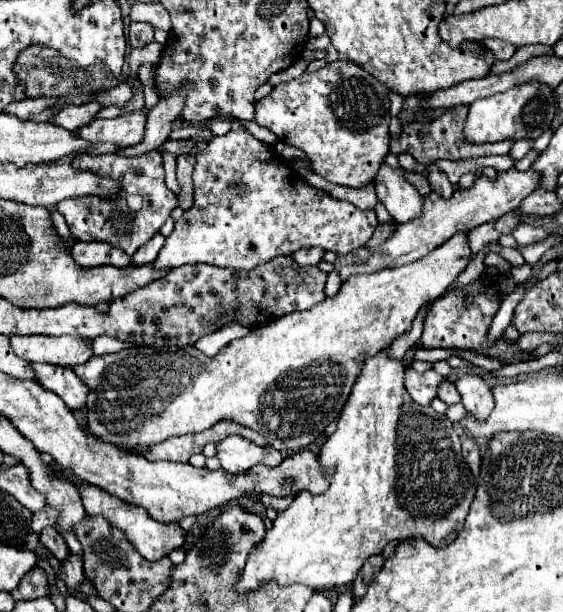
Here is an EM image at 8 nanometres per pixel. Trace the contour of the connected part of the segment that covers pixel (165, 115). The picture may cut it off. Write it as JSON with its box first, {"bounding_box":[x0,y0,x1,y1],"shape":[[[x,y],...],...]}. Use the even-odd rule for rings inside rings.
{"bounding_box":[116,97,184,157],"shape":[[[172,97],[172,99],[160,99],[156,107],[148,111],[148,121],[146,121],[146,131],[144,139],[132,147],[118,149],[116,155],[124,157],[138,157],[146,151],[158,149],[170,135],[172,131],[172,121],[180,115],[180,107],[184,105],[182,97]]]}

